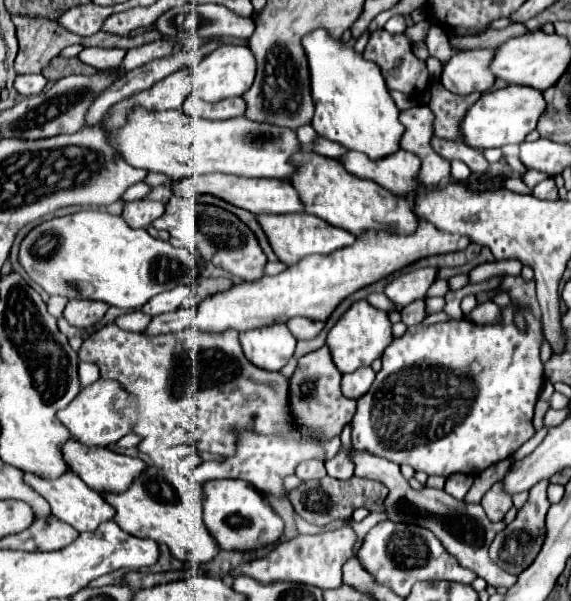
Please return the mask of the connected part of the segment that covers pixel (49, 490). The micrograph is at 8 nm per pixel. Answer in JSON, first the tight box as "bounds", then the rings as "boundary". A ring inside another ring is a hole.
{"bounds":[25,472,115,532],"boundary":[[[67,472],[65,476],[61,476],[57,480],[43,480],[39,476],[25,474],[25,482],[31,484],[51,504],[51,512],[55,518],[71,524],[77,532],[93,532],[99,524],[113,520],[113,516],[115,516],[115,510],[111,508],[111,504],[107,504],[101,494],[93,492],[87,484],[83,484],[81,478],[73,472]]]}

